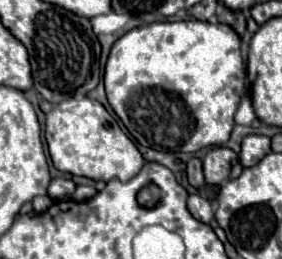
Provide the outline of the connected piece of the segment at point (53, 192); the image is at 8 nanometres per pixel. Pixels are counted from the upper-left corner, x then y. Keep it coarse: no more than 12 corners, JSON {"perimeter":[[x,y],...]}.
{"perimeter":[[71,179],[51,181],[47,195],[51,199],[67,197],[75,191]]}

